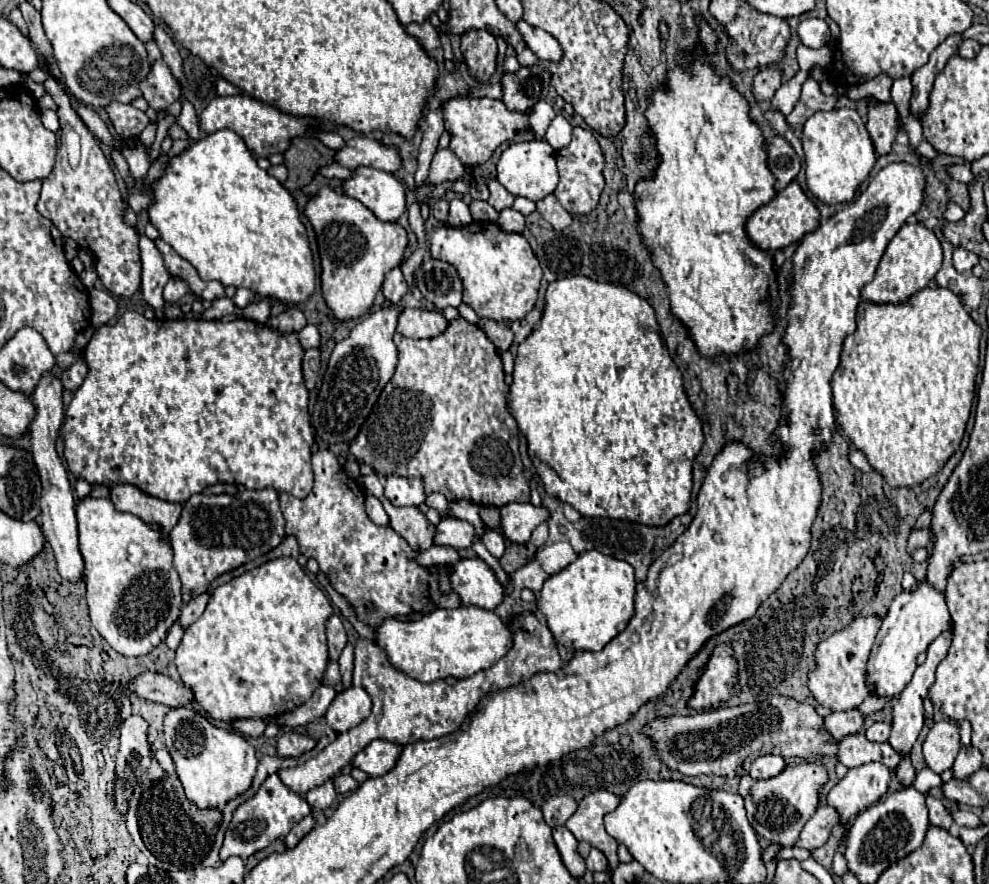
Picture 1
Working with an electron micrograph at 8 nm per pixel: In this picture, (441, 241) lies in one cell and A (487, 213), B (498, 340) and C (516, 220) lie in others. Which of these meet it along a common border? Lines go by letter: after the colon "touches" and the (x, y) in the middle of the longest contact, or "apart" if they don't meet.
A: touches (484, 222)
B: touches (494, 321)
C: touches (507, 231)

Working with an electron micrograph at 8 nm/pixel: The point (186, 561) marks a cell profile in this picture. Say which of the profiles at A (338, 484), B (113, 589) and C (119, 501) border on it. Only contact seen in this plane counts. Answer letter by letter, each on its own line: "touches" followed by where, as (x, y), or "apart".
A: touches (282, 514)
B: touches (175, 567)
C: touches (177, 520)

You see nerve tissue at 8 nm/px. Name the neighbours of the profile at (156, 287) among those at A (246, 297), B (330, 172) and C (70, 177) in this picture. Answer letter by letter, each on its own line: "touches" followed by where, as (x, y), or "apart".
A: apart
B: apart
C: touches (140, 260)

